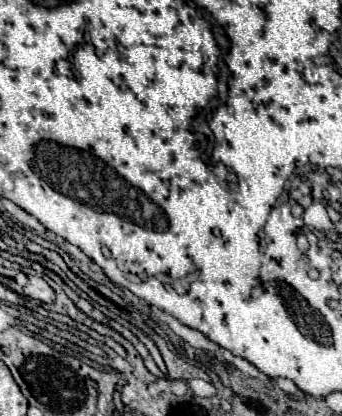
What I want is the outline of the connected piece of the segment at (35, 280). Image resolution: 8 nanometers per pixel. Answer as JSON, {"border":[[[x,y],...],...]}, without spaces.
{"border":[[[29,276],[29,282],[23,286],[25,296],[39,300],[39,302],[53,302],[55,300],[55,292],[53,288],[41,278],[41,276]]]}

